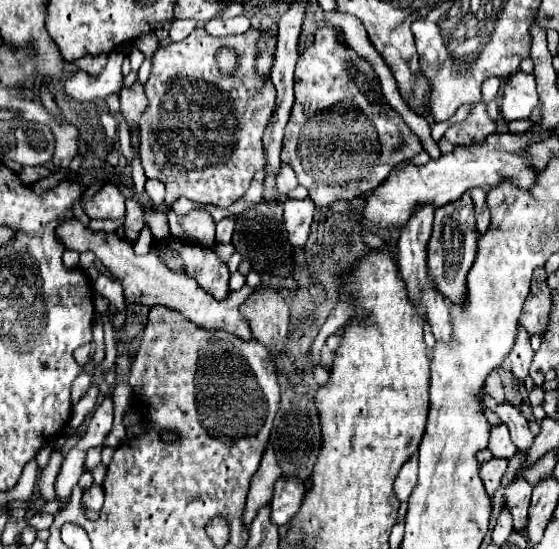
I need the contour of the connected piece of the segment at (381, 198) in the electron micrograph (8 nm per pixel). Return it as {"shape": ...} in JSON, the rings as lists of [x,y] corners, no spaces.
{"shape":[[[492,133],[482,141],[470,141],[468,145],[456,145],[454,151],[440,155],[438,159],[430,159],[424,165],[406,165],[394,167],[390,175],[374,189],[372,195],[366,197],[366,207],[360,215],[360,221],[368,221],[378,229],[402,229],[412,217],[418,205],[430,203],[434,207],[442,207],[462,197],[464,191],[472,187],[494,187],[502,179],[512,179],[516,185],[528,189],[532,181],[536,181],[536,171],[530,167],[528,159],[522,155],[528,139],[516,137],[512,133]]]}

